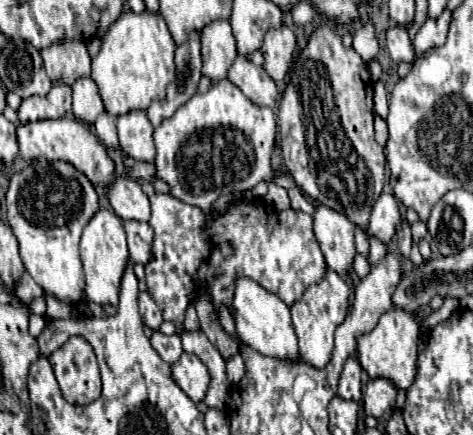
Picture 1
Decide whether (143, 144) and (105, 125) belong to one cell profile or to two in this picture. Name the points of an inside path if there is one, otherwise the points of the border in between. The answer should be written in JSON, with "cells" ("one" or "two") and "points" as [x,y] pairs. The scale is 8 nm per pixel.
{"cells":"two","points":[[116,117],[116,130],[118,135],[118,142],[120,143],[121,149]]}

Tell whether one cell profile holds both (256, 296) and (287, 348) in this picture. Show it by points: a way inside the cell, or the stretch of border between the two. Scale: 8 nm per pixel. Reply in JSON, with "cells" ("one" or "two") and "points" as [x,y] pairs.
{"cells":"one","points":[[278,323]]}

